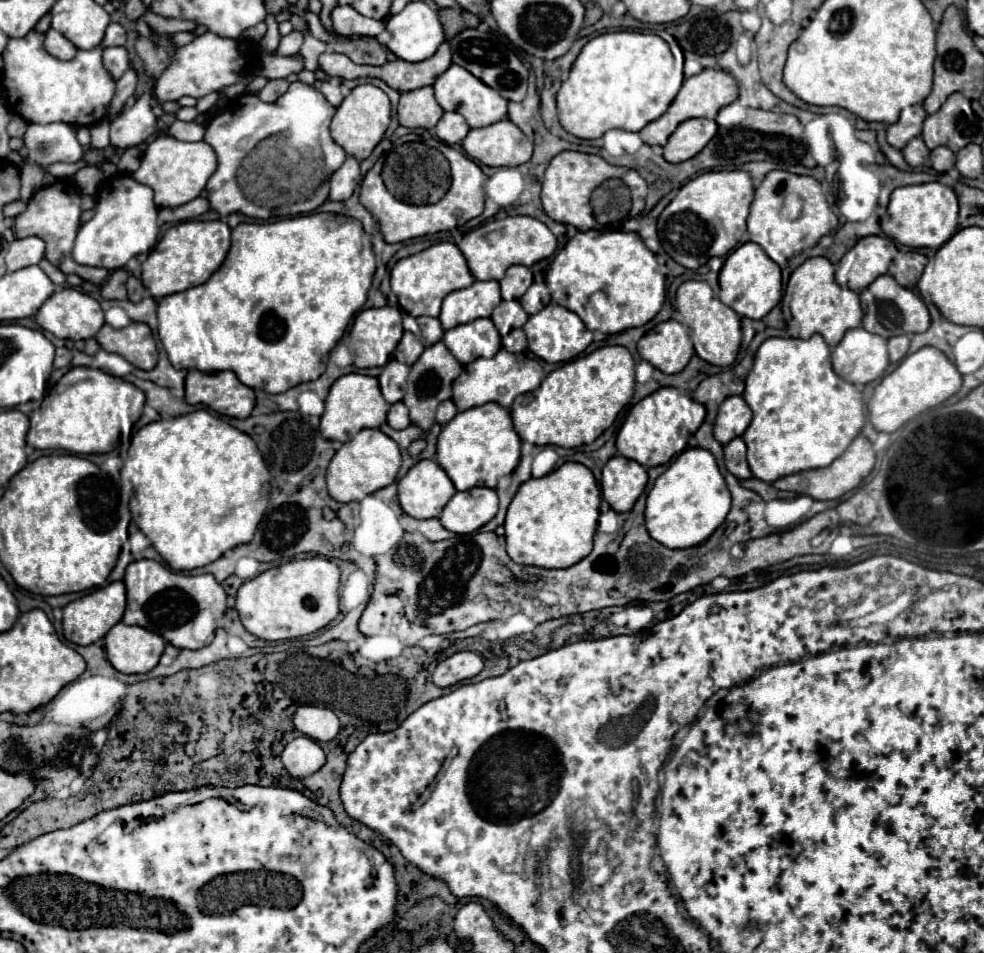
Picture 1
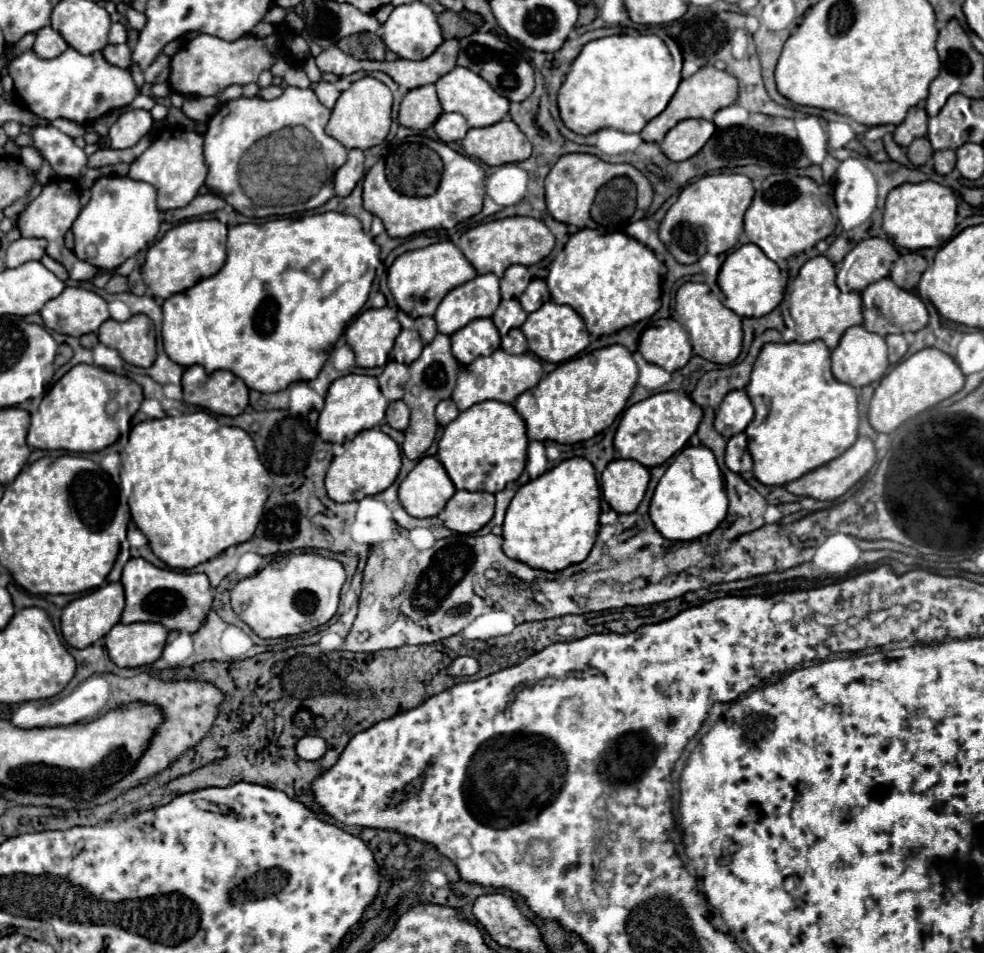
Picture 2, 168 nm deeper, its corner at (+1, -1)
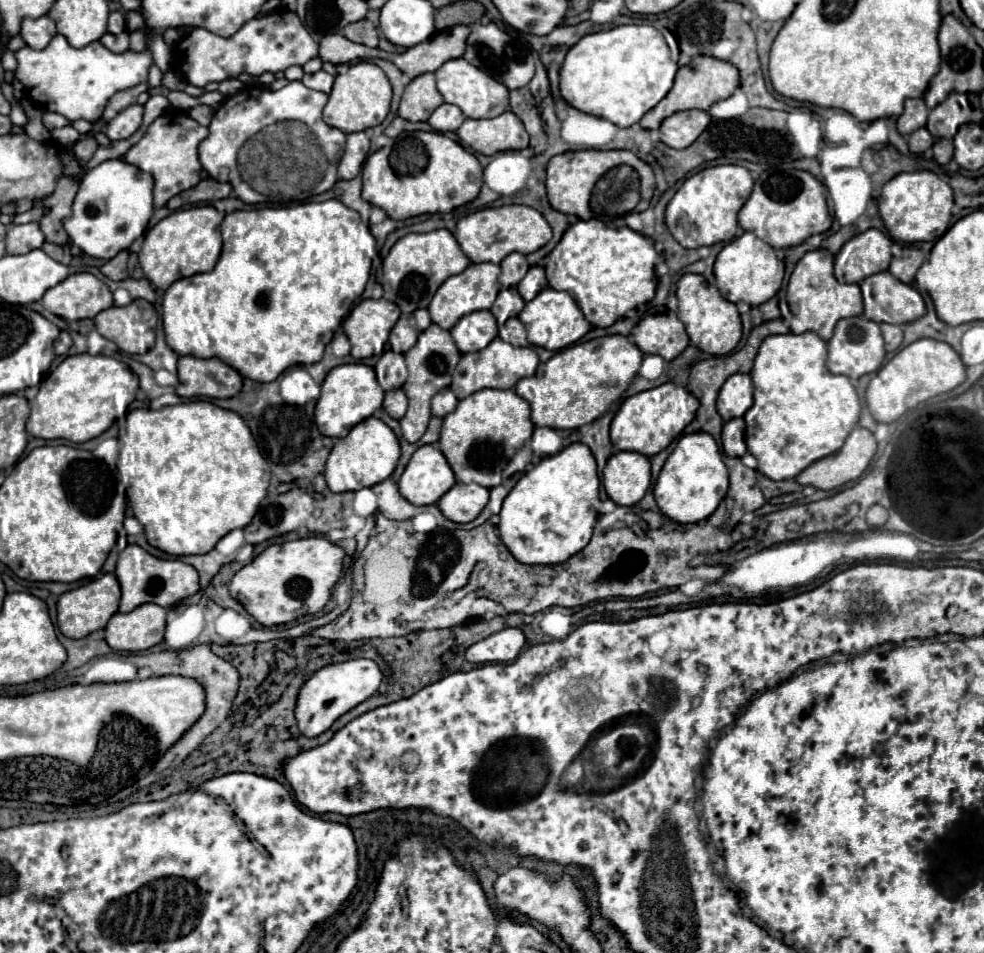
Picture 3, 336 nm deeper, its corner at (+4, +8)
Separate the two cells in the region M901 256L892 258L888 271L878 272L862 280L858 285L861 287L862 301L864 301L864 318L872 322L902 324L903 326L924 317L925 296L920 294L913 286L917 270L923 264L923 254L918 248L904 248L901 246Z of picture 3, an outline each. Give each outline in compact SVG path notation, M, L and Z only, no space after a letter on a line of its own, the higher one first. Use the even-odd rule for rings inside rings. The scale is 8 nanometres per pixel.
M901 246L901 256L895 255L892 258L888 271L893 277L904 284L912 285L921 264L923 264L923 254L918 248L904 248Z
M889 271L878 272L862 280L858 285L861 287L862 301L864 301L864 318L872 322L902 324L903 326L924 317L925 296L920 294L916 288L909 284L904 284L897 278L893 277Z

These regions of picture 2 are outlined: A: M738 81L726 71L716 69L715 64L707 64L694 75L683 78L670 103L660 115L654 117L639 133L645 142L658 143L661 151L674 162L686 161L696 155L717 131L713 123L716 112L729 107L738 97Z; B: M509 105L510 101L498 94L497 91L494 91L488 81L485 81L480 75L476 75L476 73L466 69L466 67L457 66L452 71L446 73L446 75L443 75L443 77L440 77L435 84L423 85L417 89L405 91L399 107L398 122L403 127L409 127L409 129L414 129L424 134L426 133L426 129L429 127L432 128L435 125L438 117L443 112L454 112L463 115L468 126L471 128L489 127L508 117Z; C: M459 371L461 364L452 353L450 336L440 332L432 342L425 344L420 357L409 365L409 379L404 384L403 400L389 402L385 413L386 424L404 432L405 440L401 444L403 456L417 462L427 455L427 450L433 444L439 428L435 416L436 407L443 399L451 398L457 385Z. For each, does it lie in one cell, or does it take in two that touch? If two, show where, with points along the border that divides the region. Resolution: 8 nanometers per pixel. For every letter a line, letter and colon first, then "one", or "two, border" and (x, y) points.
A: two, border (712, 120), (694, 117), (684, 118), (663, 137), (661, 144)
B: two, border (435, 84), (437, 99), (443, 111)
C: two, border (403, 400), (410, 412), (409, 421), (404, 431)

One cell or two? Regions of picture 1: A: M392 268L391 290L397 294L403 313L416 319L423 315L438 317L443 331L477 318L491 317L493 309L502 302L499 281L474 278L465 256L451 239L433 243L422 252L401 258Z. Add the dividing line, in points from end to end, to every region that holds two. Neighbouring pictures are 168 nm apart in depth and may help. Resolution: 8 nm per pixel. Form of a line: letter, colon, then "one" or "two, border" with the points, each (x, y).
A: two, border (475, 278), (468, 286), (451, 291), (442, 300), (438, 316)

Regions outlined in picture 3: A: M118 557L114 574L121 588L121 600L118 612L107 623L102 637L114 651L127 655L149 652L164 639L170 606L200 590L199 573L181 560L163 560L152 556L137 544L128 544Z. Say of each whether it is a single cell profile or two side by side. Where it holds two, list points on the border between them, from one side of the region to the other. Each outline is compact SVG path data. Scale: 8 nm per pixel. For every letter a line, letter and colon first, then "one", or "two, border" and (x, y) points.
A: two, border (167, 609), (153, 601), (147, 601), (137, 605), (130, 611), (118, 612)

